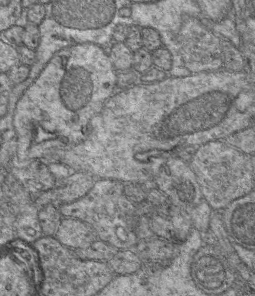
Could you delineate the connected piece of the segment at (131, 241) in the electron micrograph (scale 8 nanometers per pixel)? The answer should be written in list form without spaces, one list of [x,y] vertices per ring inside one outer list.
[[[97,179],[95,185],[82,198],[58,204],[63,218],[79,219],[90,225],[98,240],[104,241],[117,250],[133,249],[139,242],[135,233],[136,204],[131,202],[124,193],[125,183],[114,179]]]

